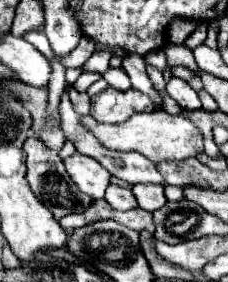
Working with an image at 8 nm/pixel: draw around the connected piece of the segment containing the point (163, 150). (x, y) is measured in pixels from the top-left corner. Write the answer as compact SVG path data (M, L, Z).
M156 110L150 114L134 114L130 120L122 124L98 124L92 116L82 116L82 124L86 124L86 128L90 128L106 148L120 152L134 150L144 154L154 164L162 160L196 158L200 152L204 152L204 136L186 114L170 116L162 110Z

